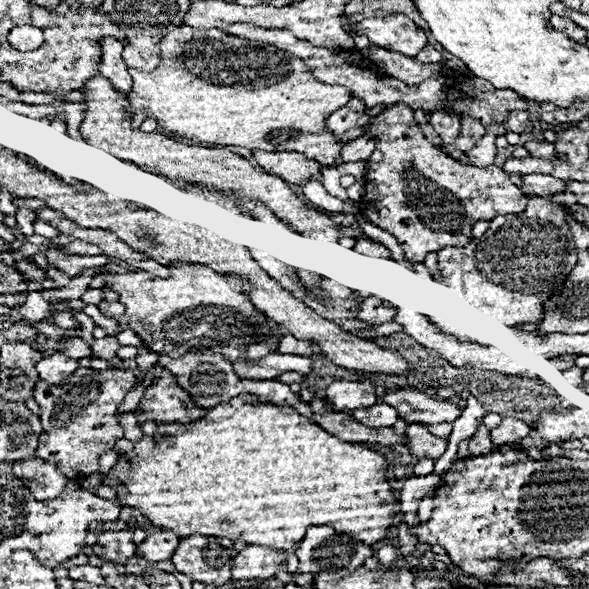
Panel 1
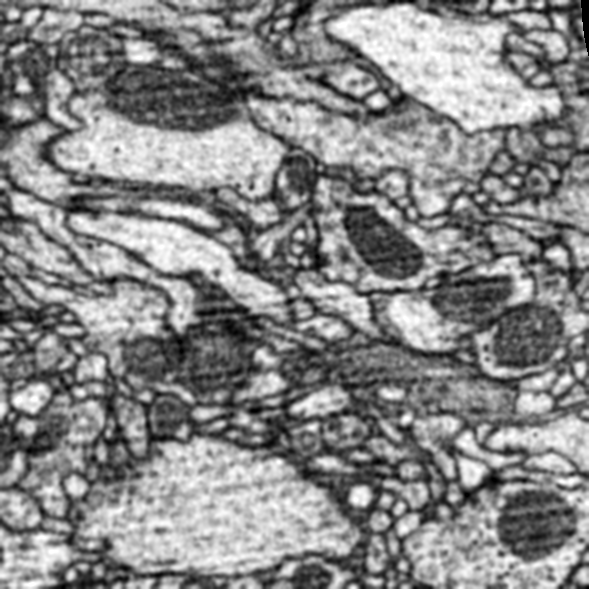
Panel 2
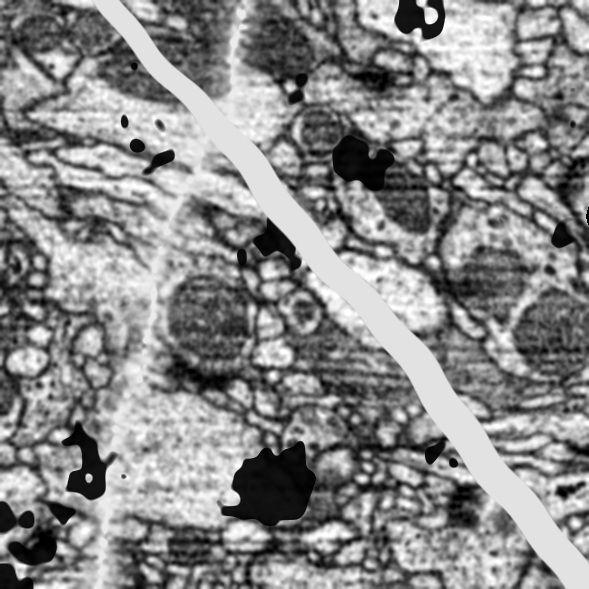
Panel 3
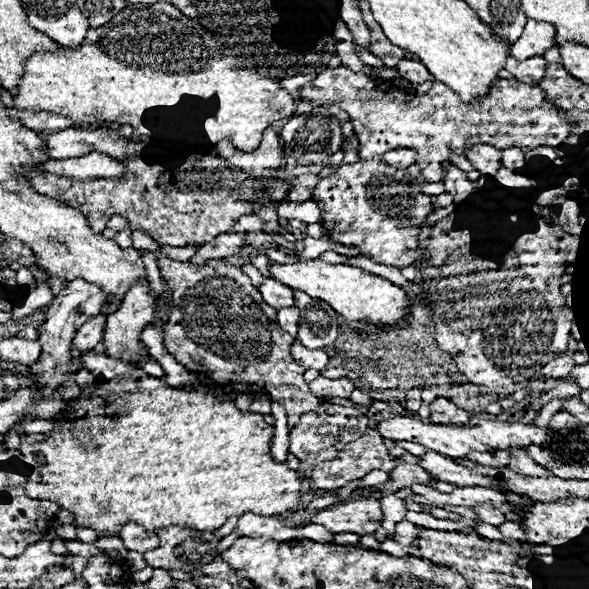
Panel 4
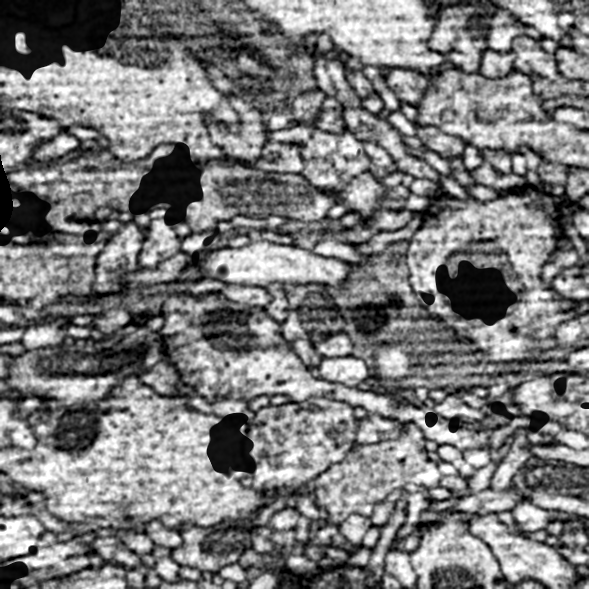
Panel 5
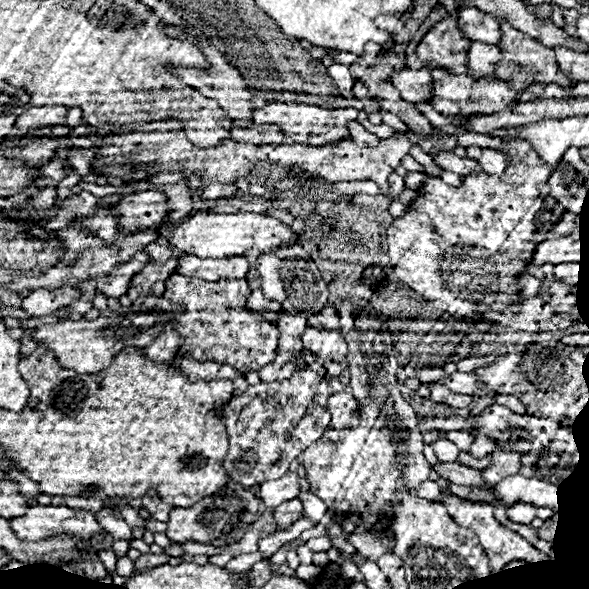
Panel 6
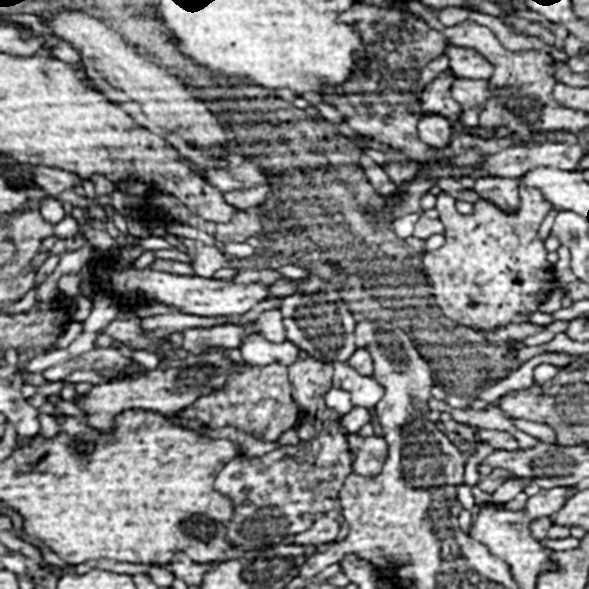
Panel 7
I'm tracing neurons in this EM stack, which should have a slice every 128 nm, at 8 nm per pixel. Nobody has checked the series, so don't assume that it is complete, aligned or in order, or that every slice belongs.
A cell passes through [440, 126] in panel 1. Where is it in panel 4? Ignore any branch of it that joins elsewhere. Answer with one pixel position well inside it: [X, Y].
[402, 158]

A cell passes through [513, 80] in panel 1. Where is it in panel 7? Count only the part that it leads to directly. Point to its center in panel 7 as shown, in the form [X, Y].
[272, 27]

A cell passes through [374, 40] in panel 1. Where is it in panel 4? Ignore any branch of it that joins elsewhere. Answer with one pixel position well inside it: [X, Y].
[415, 71]

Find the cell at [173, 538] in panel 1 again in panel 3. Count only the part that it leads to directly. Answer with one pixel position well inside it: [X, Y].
[132, 530]

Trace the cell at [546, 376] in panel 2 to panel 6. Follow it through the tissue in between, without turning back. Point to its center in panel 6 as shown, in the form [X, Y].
[576, 339]

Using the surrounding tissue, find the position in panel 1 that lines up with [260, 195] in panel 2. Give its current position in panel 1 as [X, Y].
[294, 145]

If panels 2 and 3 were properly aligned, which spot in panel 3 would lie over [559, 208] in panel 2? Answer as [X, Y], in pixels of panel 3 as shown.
[561, 190]

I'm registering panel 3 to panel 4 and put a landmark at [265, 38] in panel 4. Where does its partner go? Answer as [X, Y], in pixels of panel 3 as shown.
[258, 44]

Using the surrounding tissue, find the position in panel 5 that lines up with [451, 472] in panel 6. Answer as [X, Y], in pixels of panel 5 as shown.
[462, 485]

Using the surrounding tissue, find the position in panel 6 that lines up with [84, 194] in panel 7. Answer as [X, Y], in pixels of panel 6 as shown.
[59, 132]

